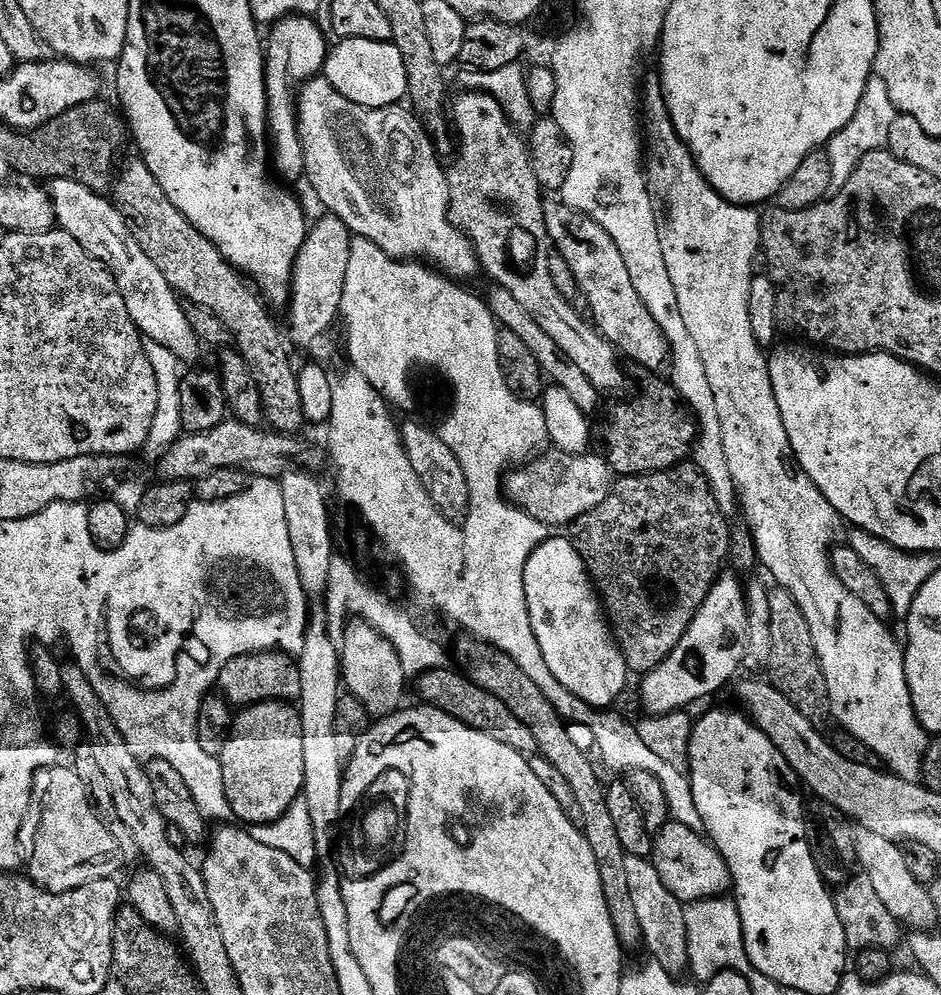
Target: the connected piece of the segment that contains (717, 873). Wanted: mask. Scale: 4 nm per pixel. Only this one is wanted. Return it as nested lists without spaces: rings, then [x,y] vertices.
[[[669,822],[654,840],[654,860],[658,865],[667,885],[668,891],[681,901],[692,900],[699,902],[701,900],[710,900],[716,897],[723,897],[734,884],[734,869],[731,864],[725,860],[719,850],[719,847],[707,835],[702,835],[697,829],[688,828],[680,823]]]

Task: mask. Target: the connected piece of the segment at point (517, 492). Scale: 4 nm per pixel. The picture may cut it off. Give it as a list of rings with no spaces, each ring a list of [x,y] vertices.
[[[563,455],[558,467],[539,463],[538,470],[532,466],[517,469],[513,473],[515,476],[512,484],[515,503],[551,527],[570,524],[584,516],[593,515],[611,497],[614,474],[605,457],[578,455]]]

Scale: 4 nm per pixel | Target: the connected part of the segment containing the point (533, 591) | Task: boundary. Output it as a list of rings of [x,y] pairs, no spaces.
[[[548,538],[533,553],[528,565],[528,572],[531,599],[536,608],[538,606],[544,611],[544,630],[542,629],[539,639],[544,648],[545,660],[549,664],[551,675],[561,682],[562,687],[568,688],[592,708],[611,709],[612,703],[623,694],[624,687],[628,684],[630,665],[628,657],[624,655],[623,647],[618,643],[617,637],[610,627],[605,605],[602,603],[597,585],[590,575],[589,561],[585,557],[584,560],[580,557],[579,550],[570,541]]]

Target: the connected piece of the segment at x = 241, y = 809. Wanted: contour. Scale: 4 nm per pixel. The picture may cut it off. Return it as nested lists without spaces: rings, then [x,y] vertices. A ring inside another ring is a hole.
[[[285,701],[253,704],[241,712],[234,720],[237,735],[228,746],[228,760],[224,764],[230,775],[231,811],[245,825],[269,825],[281,820],[305,789],[307,742],[302,719],[299,709]]]

